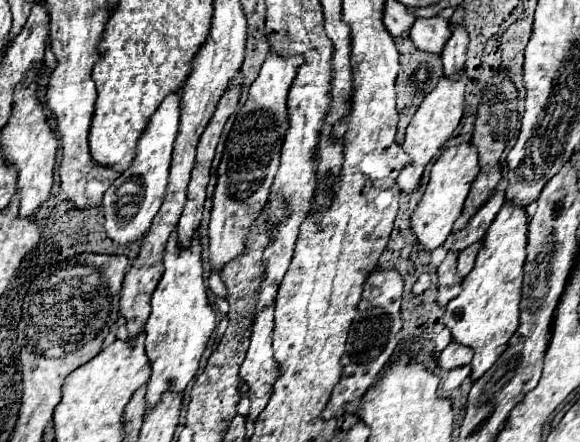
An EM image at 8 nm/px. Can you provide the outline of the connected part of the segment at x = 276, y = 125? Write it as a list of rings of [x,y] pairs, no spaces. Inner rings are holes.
[[[267,55],[257,79],[249,87],[249,97],[239,111],[233,129],[225,141],[225,151],[217,169],[217,187],[213,195],[209,223],[209,265],[211,271],[223,269],[245,251],[251,225],[265,207],[269,185],[279,167],[281,143],[287,131],[287,91],[295,79],[301,55],[283,59]]]

